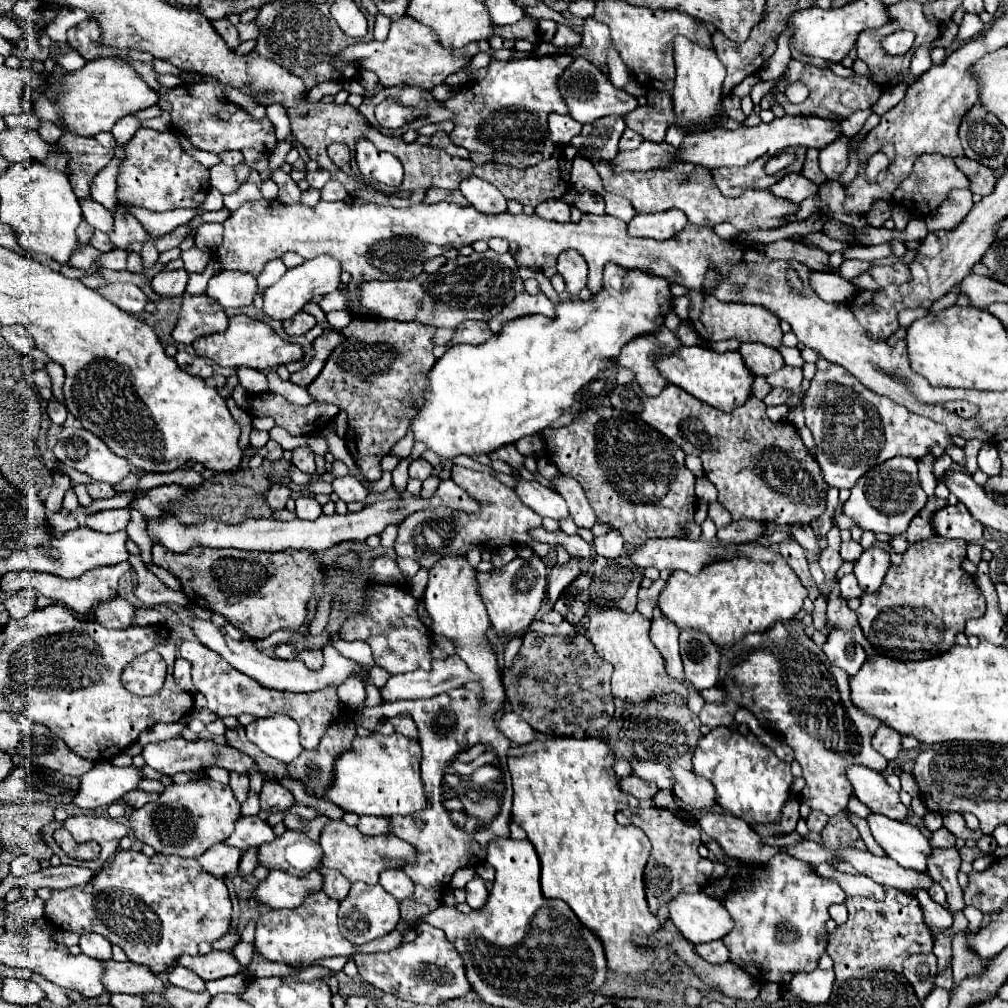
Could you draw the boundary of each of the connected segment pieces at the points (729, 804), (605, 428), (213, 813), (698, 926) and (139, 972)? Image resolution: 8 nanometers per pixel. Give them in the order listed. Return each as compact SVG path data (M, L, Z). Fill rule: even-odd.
M719 726L703 736L693 754L693 772L707 778L717 790L717 804L747 824L777 822L781 808L789 800L791 790L791 766L781 762L771 748L757 742L749 734Z
M611 406L581 410L569 426L545 428L543 438L547 446L547 456L557 466L557 470L575 478L581 484L589 504L593 506L597 522L619 530L625 542L641 546L649 538L681 536L683 532L679 526L693 520L697 502L695 476L685 466L685 452L661 432L639 420L635 414Z
M203 780L167 786L155 802L133 810L129 824L135 838L153 846L159 854L199 858L207 848L229 838L239 816L239 802L233 798L231 788L215 780Z
M679 894L667 908L673 924L693 944L721 940L735 926L725 906L705 894Z
M105 962L103 986L109 994L147 994L165 990L165 984L159 976L151 974L145 966L135 966L133 962Z

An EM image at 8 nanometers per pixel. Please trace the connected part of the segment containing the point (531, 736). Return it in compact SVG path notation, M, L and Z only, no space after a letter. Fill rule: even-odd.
M507 712L499 718L497 728L503 736L509 738L509 742L513 746L521 746L521 744L529 744L531 740L535 740L535 730L531 730L531 726L527 726L527 722L523 722L523 718L519 718L519 714L515 712Z

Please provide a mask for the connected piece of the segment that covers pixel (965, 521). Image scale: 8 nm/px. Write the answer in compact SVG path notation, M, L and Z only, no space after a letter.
M963 504L945 506L931 516L933 532L941 538L959 538L965 542L977 542L983 538L983 524L971 518L969 510Z

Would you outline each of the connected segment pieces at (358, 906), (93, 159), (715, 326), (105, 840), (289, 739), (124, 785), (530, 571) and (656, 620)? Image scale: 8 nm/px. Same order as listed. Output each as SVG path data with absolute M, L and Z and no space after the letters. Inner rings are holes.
M351 884L351 890L347 894L345 900L341 900L341 908L339 908L339 930L343 932L343 936L349 942L355 944L365 944L369 940L375 940L379 936L385 936L389 932L393 932L399 924L399 902L395 898L391 898L391 894L387 894L379 884L369 886L369 884Z
M63 134L59 138L59 146L63 146L69 156L69 170L71 170L71 186L79 200L91 198L89 186L99 170L107 166L107 162L113 158L113 150L103 148L95 138L83 138L77 134Z
M689 292L689 298L693 302L689 310L689 318L693 328L703 340L713 342L713 340L735 338L739 342L761 342L771 348L781 348L783 332L779 328L779 318L767 308L757 304L737 304L737 302L725 304L725 302L719 302L715 296L703 294L703 292Z
M73 816L63 822L63 828L71 832L77 842L95 840L101 846L101 856L91 864L93 870L99 870L109 856L117 852L119 840L129 834L127 826L113 818L97 818L97 816Z
M261 718L245 726L245 732L253 744L279 762L291 762L303 752L299 744L299 726L293 718Z
M111 762L95 764L87 774L81 776L81 786L75 796L79 808L99 808L121 800L123 794L137 788L143 780L139 768L117 768Z
M539 556L531 558L513 558L503 568L479 574L479 594L487 606L487 614L497 632L511 632L511 636L519 636L519 632L527 630L535 620L535 614L541 608L547 588L547 566Z
M655 606L653 608L653 618L651 618L651 630L649 636L661 656L665 658L667 674L673 678L681 680L683 678L683 662L679 658L679 628L663 616L663 612Z

